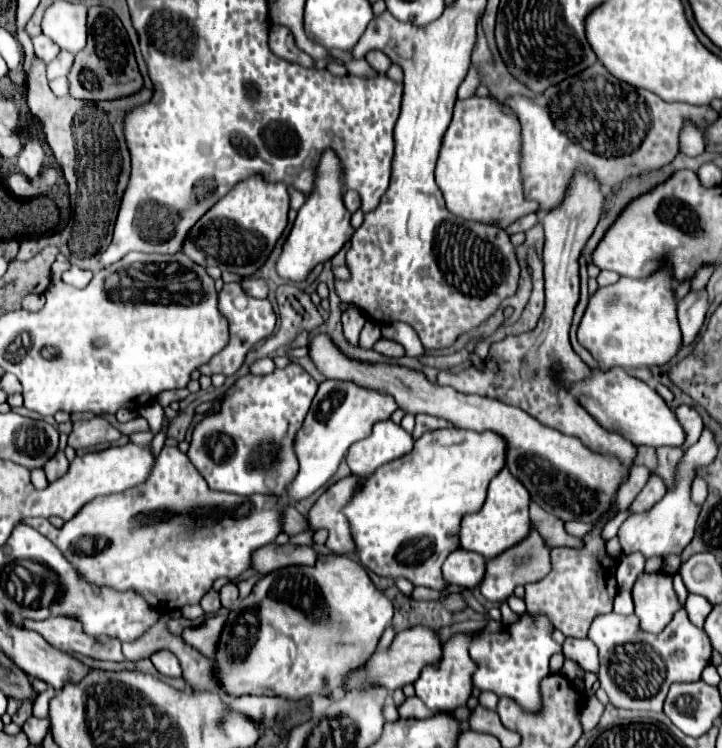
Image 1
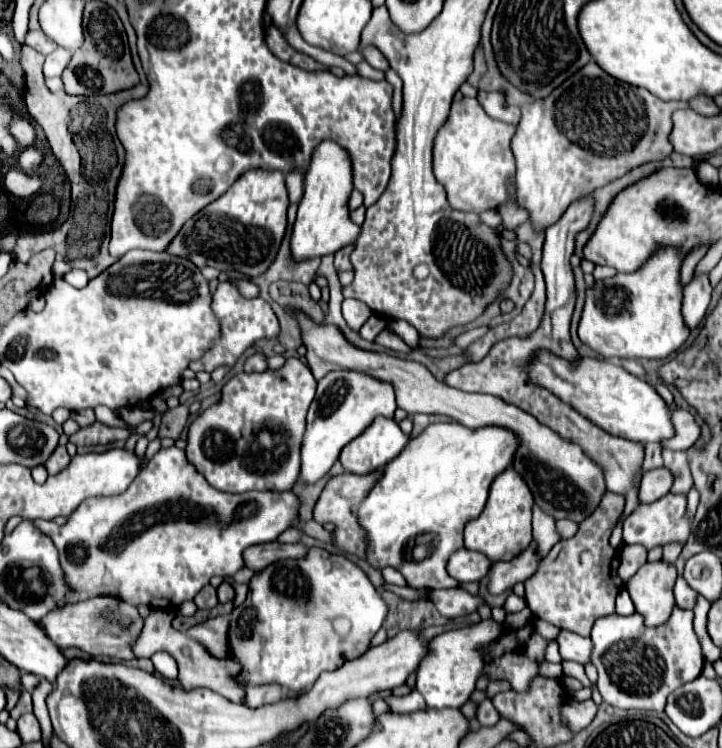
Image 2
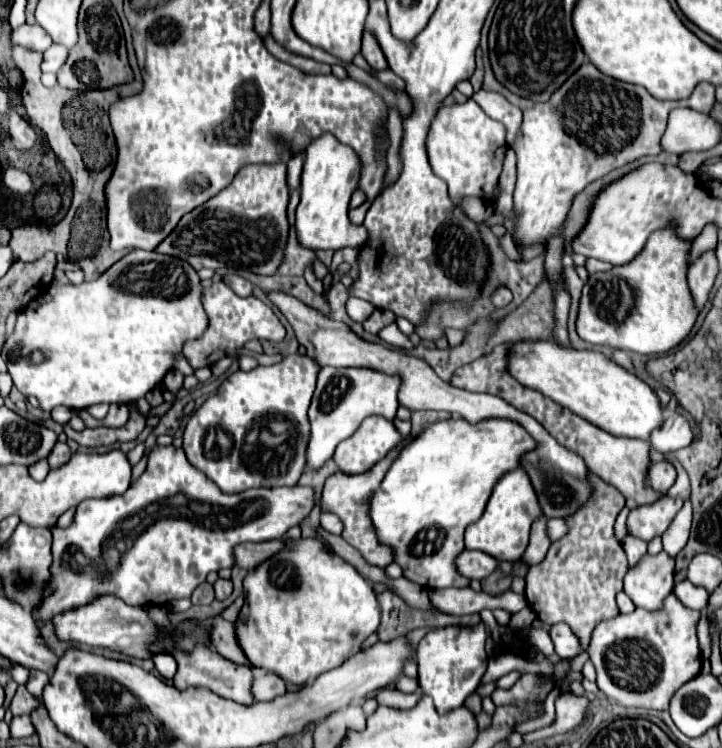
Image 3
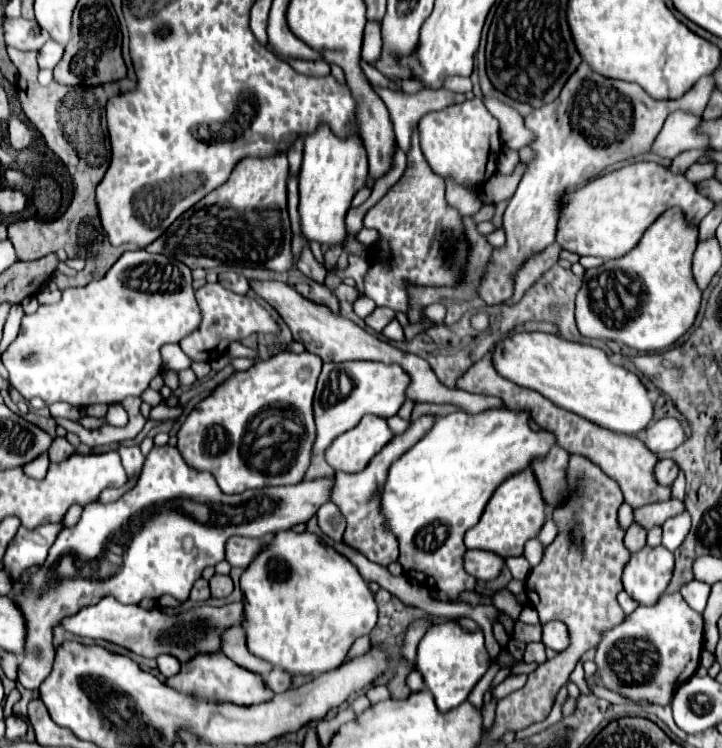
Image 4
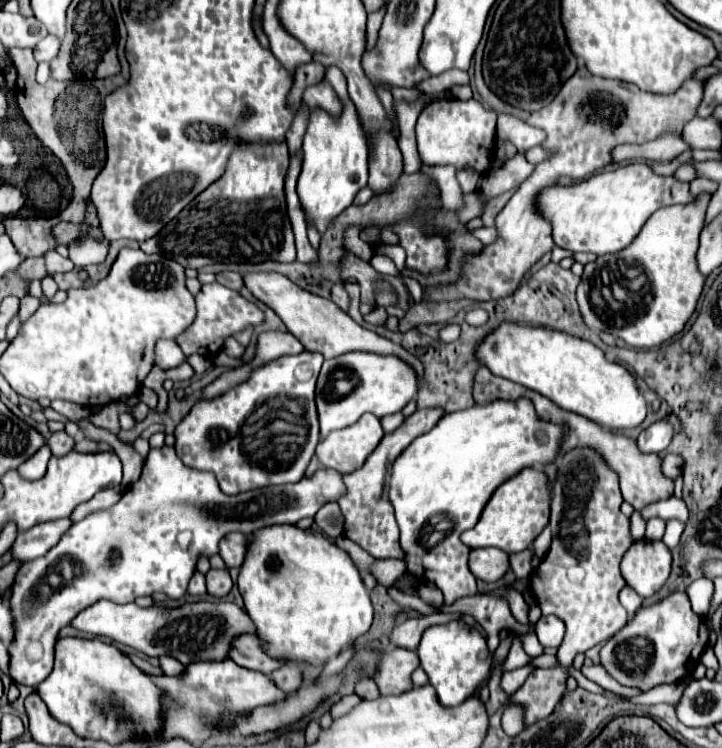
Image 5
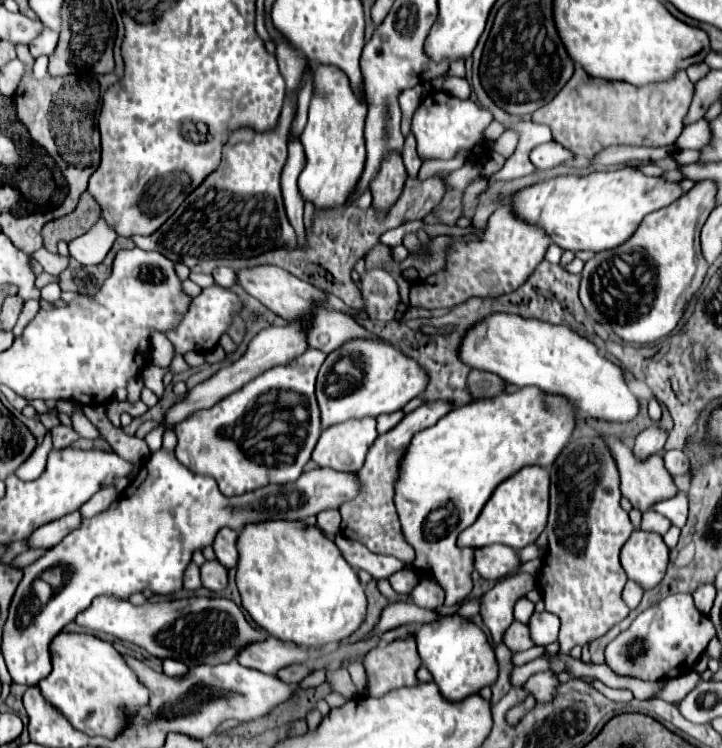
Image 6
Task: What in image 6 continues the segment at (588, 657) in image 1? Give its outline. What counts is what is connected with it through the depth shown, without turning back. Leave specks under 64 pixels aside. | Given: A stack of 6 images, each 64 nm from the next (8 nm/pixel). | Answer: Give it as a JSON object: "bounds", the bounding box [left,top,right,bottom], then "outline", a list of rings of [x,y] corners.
{"bounds":[528,612,560,646],"outline":[[[534,612],[528,620],[528,628],[530,628],[530,638],[536,644],[548,646],[550,642],[558,640],[558,630],[560,630],[560,620],[550,614],[550,612]]]}

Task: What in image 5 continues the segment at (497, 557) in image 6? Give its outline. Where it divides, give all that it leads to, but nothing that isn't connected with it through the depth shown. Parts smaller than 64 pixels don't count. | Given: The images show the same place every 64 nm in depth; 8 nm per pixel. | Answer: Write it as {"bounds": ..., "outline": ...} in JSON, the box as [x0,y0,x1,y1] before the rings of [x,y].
{"bounds":[470,548,508,582],"outline":[[[478,548],[470,552],[470,570],[484,582],[496,582],[508,572],[508,554],[498,548]]]}

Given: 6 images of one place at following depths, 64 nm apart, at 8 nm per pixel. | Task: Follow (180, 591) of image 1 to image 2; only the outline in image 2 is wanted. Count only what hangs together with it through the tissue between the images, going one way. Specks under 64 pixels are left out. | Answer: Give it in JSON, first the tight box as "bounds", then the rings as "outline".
{"bounds":[36,446,300,610],"outline":[[[172,446],[160,448],[124,494],[84,500],[64,526],[46,520],[38,520],[36,526],[48,534],[58,548],[64,580],[68,580],[70,588],[68,600],[62,600],[56,608],[62,608],[68,602],[88,600],[96,594],[114,594],[132,606],[146,604],[150,608],[168,610],[184,600],[192,600],[212,576],[236,574],[244,566],[242,550],[252,544],[276,540],[292,526],[298,510],[300,500],[292,490],[250,490],[244,494],[228,494],[212,488],[186,460],[184,450]]]}

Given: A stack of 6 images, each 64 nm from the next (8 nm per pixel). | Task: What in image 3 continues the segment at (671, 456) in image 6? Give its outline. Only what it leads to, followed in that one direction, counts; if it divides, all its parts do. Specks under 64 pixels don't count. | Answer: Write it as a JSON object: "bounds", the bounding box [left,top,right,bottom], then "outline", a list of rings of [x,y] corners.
{"bounds":[648,460,676,492],"outline":[[[668,460],[652,464],[652,468],[648,470],[648,482],[658,492],[668,492],[668,488],[674,484],[674,480],[676,480],[676,470]]]}

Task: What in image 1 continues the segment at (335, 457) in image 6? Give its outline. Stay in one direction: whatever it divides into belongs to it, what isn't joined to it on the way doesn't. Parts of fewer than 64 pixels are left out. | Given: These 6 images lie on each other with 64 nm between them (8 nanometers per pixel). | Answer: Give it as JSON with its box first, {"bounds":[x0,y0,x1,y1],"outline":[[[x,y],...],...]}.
{"bounds":[346,420,414,476],"outline":[[[392,420],[374,424],[370,436],[352,444],[346,452],[346,464],[356,476],[368,476],[382,464],[396,460],[414,448],[414,440]]]}

